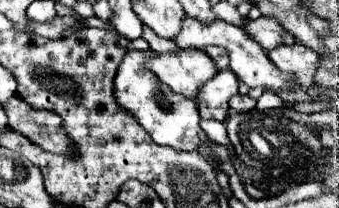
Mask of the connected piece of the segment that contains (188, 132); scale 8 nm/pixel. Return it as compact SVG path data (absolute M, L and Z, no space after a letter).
M154 50L146 52L128 52L122 64L118 66L116 80L114 80L114 96L122 108L128 108L142 128L152 136L152 140L160 146L172 146L176 150L186 152L198 152L200 146L208 140L204 130L200 128L198 118L198 106L194 100L188 100L184 96L178 96L166 88L156 74L152 74L146 66L146 60L154 56Z

